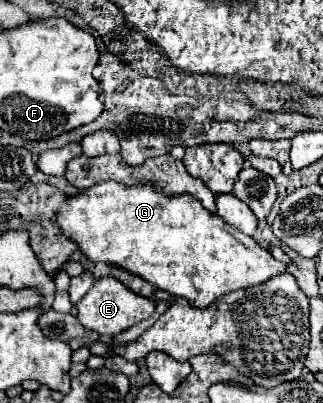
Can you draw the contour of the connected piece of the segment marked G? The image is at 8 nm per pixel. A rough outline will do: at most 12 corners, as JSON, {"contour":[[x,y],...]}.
{"contour":[[96,183],[58,211],[94,263],[204,309],[286,265],[190,195]]}

